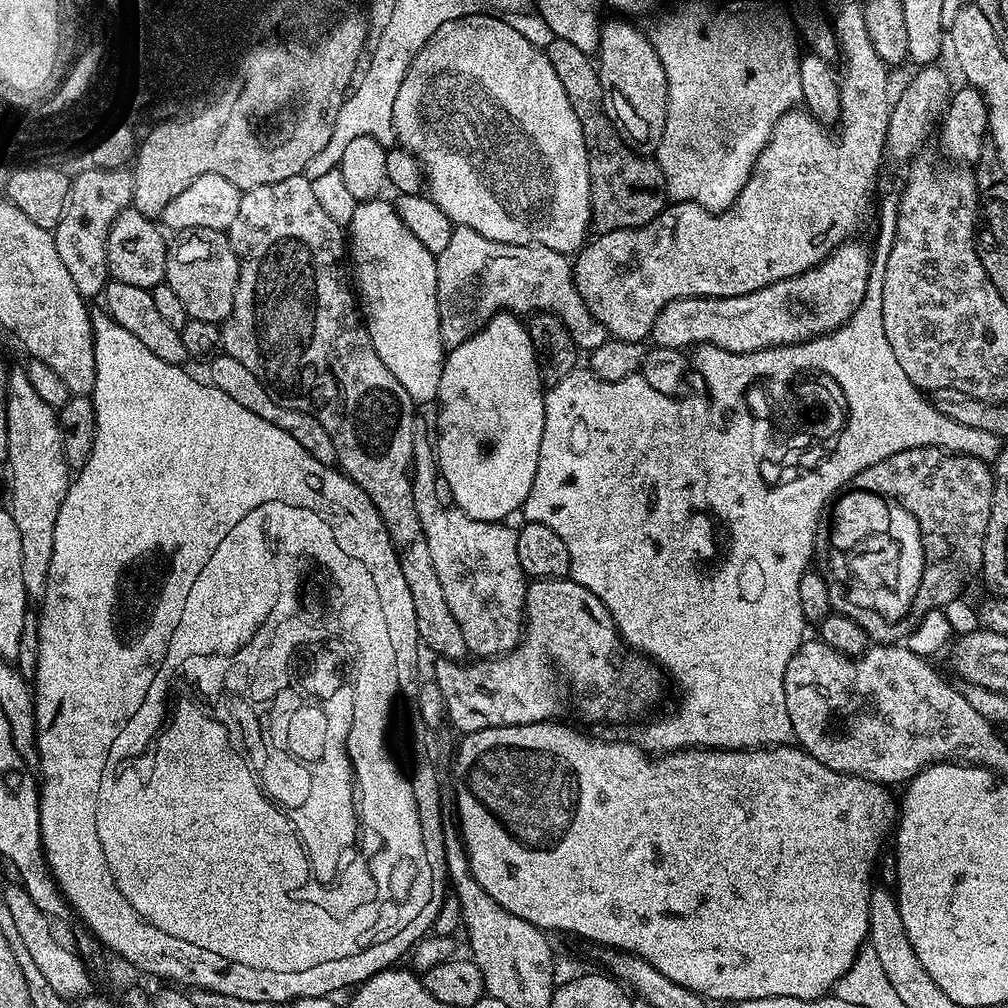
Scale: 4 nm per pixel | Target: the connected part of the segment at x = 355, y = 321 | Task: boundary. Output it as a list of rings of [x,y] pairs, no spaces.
[[[301,174],[294,178],[282,178],[282,182],[270,182],[266,186],[254,186],[247,189],[238,202],[238,214],[226,231],[230,246],[240,263],[240,273],[238,274],[238,286],[234,290],[232,313],[222,325],[223,351],[227,355],[238,358],[238,362],[242,362],[242,366],[246,366],[246,370],[250,370],[250,374],[254,374],[254,378],[258,378],[258,382],[264,385],[264,389],[270,394],[274,403],[295,412],[304,412],[307,416],[313,416],[318,422],[322,422],[322,426],[330,433],[332,441],[336,443],[336,459],[339,467],[345,473],[351,474],[356,484],[362,486],[362,490],[366,490],[366,494],[374,502],[374,506],[390,534],[390,542],[398,554],[398,566],[402,566],[406,586],[410,586],[410,598],[414,598],[414,618],[418,626],[421,645],[425,649],[428,647],[430,651],[437,652],[435,654],[437,657],[445,660],[463,661],[469,655],[466,638],[462,638],[462,630],[458,627],[458,622],[450,611],[445,592],[442,591],[442,582],[438,582],[438,574],[434,574],[434,562],[430,562],[430,546],[426,546],[426,534],[422,530],[422,522],[418,522],[418,513],[414,506],[414,495],[411,490],[412,443],[414,442],[414,422],[418,419],[418,412],[415,412],[417,409],[414,407],[410,394],[406,394],[406,390],[402,390],[402,386],[398,383],[398,378],[394,378],[394,374],[390,374],[390,370],[386,370],[382,358],[378,358],[378,350],[374,350],[374,346],[370,342],[370,334],[362,319],[362,312],[358,307],[357,297],[354,295],[349,273],[348,276],[344,273],[344,264],[346,268],[345,229],[338,222],[334,222],[334,218],[330,218],[326,214],[326,210],[322,210],[322,205],[318,203],[318,197],[314,194],[312,181]]]

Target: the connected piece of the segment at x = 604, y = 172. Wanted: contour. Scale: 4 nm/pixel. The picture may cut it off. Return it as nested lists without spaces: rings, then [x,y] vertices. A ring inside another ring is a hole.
[[[553,38],[547,46],[548,61],[554,66],[554,74],[558,74],[558,82],[562,82],[562,90],[566,90],[566,98],[570,98],[570,106],[574,106],[574,114],[578,114],[578,122],[582,122],[582,134],[588,140],[588,165],[590,166],[590,190],[592,191],[592,224],[597,233],[613,232],[623,228],[637,228],[655,218],[666,207],[664,191],[664,175],[655,159],[634,151],[618,134],[612,125],[608,112],[604,109],[604,95],[600,80],[594,80],[598,71],[593,57],[582,58],[582,50],[574,50],[570,42]]]

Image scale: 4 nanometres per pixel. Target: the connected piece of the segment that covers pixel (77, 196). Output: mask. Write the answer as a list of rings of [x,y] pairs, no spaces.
[[[88,166],[85,169],[85,172],[71,177],[68,201],[52,236],[62,265],[73,278],[74,286],[83,297],[91,298],[99,297],[110,279],[106,262],[108,231],[120,211],[131,205],[132,172],[124,168],[102,170]]]

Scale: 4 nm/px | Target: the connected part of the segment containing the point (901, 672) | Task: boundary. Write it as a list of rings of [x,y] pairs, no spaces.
[[[819,638],[805,639],[804,643],[800,645],[800,649],[794,654],[794,658],[790,658],[790,666],[786,666],[784,675],[786,710],[790,710],[790,726],[795,743],[814,758],[818,758],[818,762],[822,762],[822,766],[826,766],[830,770],[845,772],[851,776],[864,776],[868,780],[876,780],[885,786],[900,783],[903,785],[913,776],[917,776],[921,770],[930,767],[931,764],[959,761],[961,759],[960,748],[1002,747],[1004,740],[996,733],[999,732],[997,725],[982,718],[982,714],[978,714],[978,710],[974,710],[974,706],[970,706],[970,702],[966,702],[963,691],[959,687],[951,688],[928,664],[931,663],[925,657],[912,653],[907,646],[900,642],[876,644],[869,647],[868,651],[863,652],[860,656],[854,657],[838,654],[838,650],[830,650],[830,646],[826,646]]]

